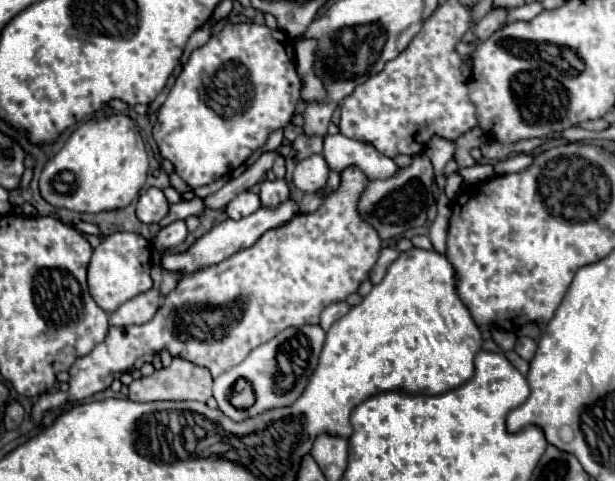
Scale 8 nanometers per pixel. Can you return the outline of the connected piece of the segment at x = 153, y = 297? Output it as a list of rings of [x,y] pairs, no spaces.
[[[156,264],[152,266],[150,272],[154,286],[148,292],[142,292],[140,296],[134,296],[132,300],[124,302],[116,312],[112,312],[110,316],[110,324],[112,326],[130,326],[130,324],[146,324],[148,320],[152,320],[152,316],[158,312],[160,308],[160,280],[162,280],[162,268]]]

